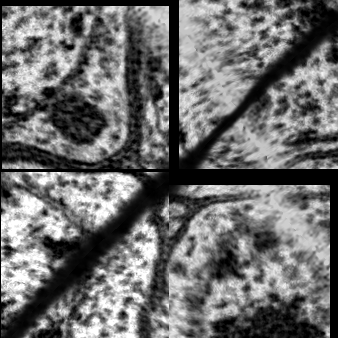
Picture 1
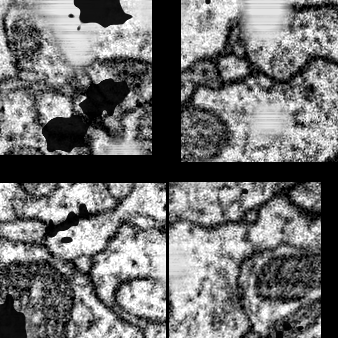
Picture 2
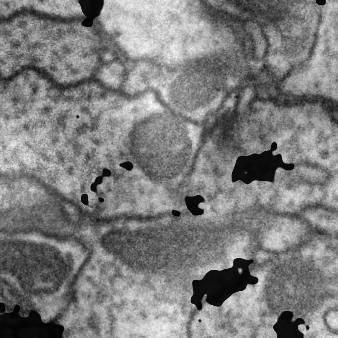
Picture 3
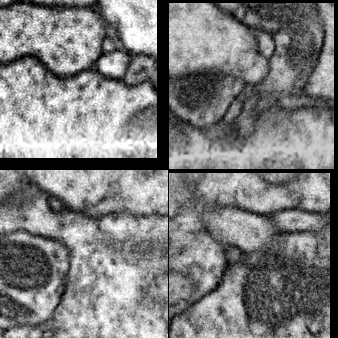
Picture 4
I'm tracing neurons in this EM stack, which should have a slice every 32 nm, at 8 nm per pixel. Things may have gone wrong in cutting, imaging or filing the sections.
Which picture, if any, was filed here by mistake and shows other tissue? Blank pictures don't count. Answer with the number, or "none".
1

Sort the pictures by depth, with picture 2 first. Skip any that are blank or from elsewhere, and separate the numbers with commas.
2, 4, 3

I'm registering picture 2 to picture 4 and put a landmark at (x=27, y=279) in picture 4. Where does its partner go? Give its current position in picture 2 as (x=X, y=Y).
(x=280, y=292)

